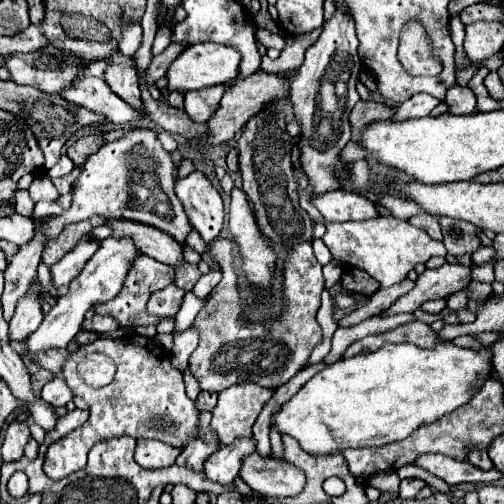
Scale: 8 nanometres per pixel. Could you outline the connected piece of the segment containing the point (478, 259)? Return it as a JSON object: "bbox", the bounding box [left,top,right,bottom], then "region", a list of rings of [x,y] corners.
{"bbox":[473,245,495,265],"region":[[[481,245],[475,253],[473,253],[473,263],[475,265],[483,265],[487,261],[491,261],[495,257],[495,249],[493,247],[487,247],[487,245]]]}

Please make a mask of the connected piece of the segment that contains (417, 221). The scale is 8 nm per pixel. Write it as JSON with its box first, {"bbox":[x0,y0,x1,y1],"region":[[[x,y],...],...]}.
{"bbox":[409,215,443,241],"region":[[[415,215],[415,217],[409,219],[409,223],[423,229],[431,239],[437,239],[437,241],[443,239],[441,227],[439,227],[439,223],[437,223],[437,219],[433,215]]]}

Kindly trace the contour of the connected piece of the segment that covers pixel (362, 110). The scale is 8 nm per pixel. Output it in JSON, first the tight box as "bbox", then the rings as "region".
{"bbox":[349,101,395,137],"region":[[[359,101],[351,115],[349,115],[349,123],[351,123],[351,129],[353,129],[353,135],[357,137],[363,127],[375,123],[375,121],[385,121],[385,119],[391,119],[395,113],[395,109],[383,105],[383,103],[373,103],[373,101]]]}

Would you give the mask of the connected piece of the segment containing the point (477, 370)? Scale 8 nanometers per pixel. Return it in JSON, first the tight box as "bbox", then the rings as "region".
{"bbox":[273,341,491,455],"region":[[[451,341],[435,347],[417,347],[409,343],[389,343],[377,351],[339,359],[311,377],[297,395],[293,395],[279,413],[273,415],[273,425],[279,433],[287,433],[311,455],[337,453],[349,447],[381,447],[409,437],[421,425],[433,423],[445,413],[465,405],[491,377],[491,347],[469,349],[457,347]]]}

